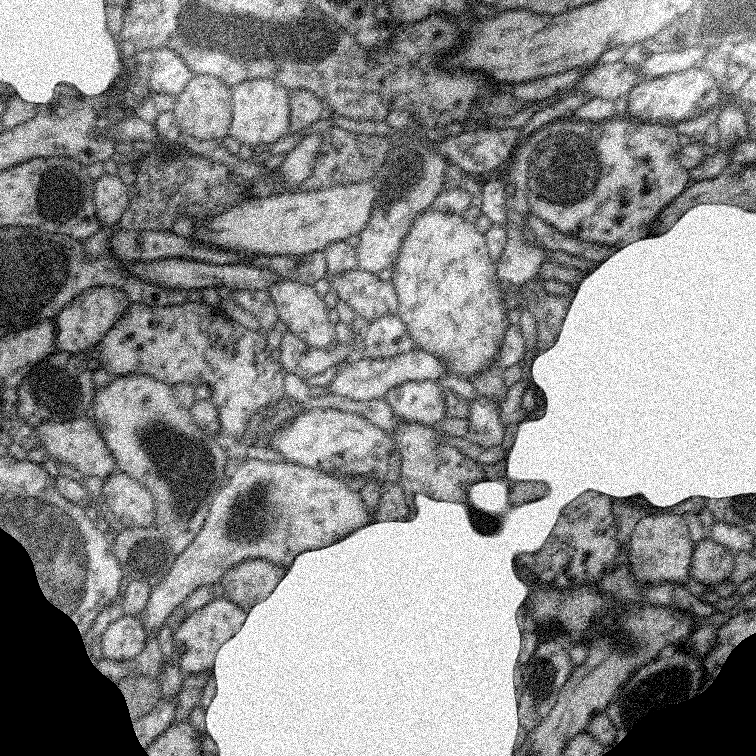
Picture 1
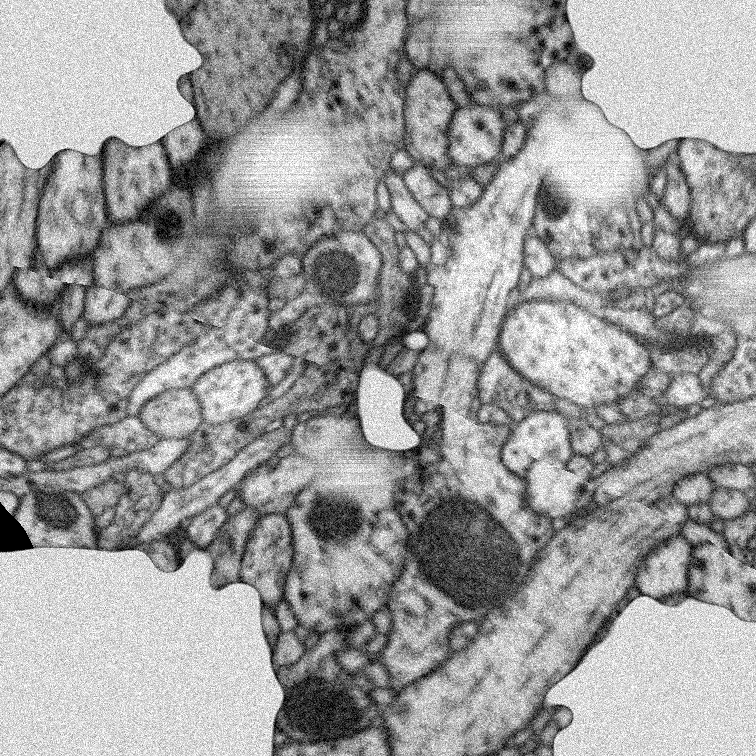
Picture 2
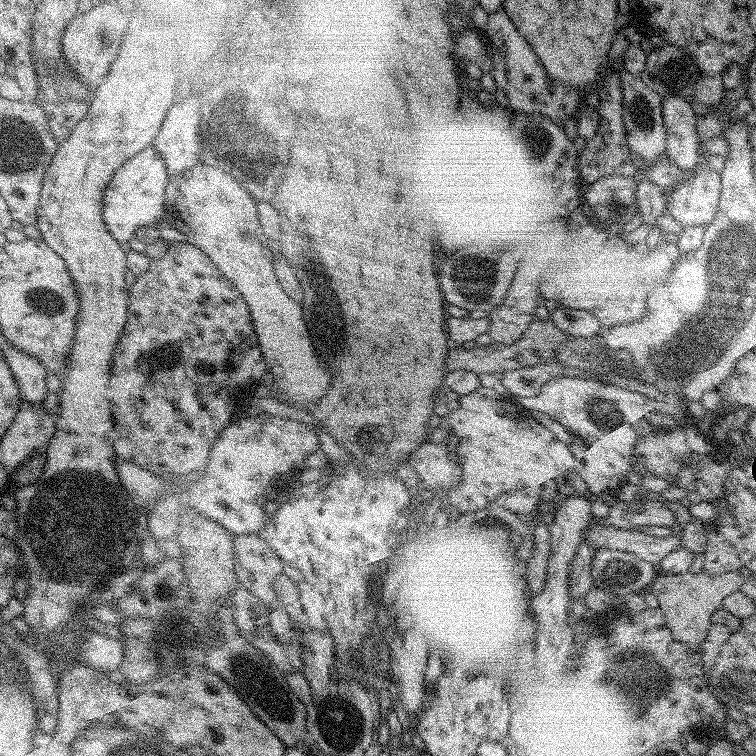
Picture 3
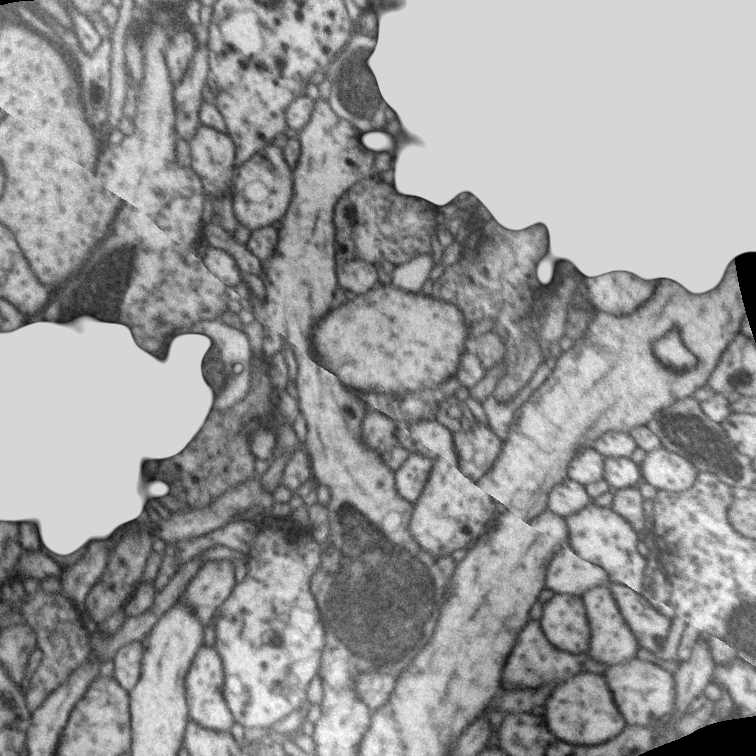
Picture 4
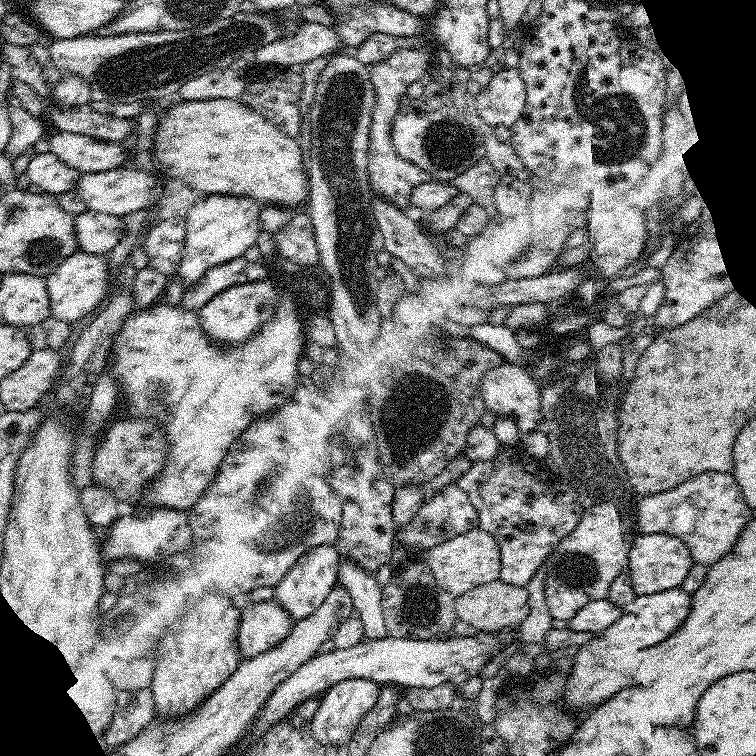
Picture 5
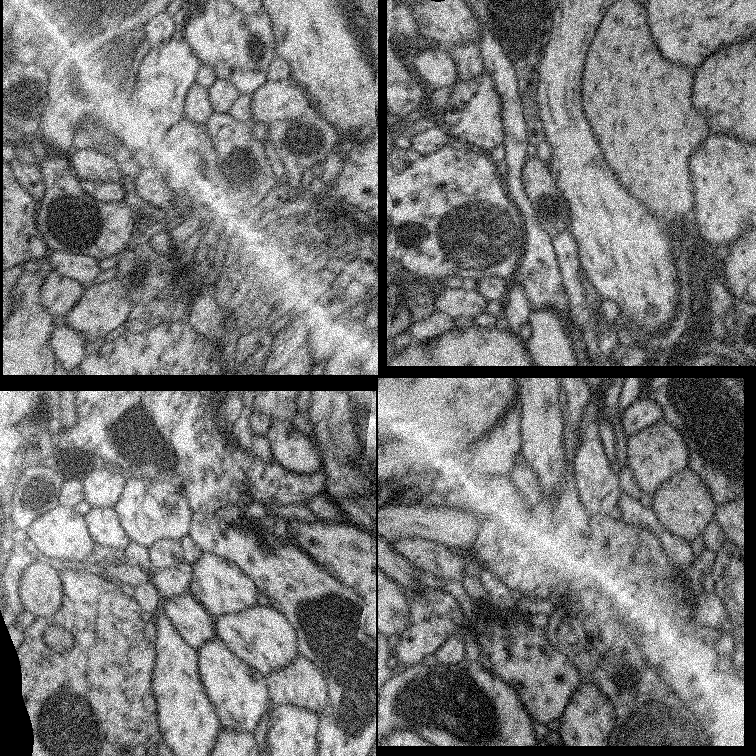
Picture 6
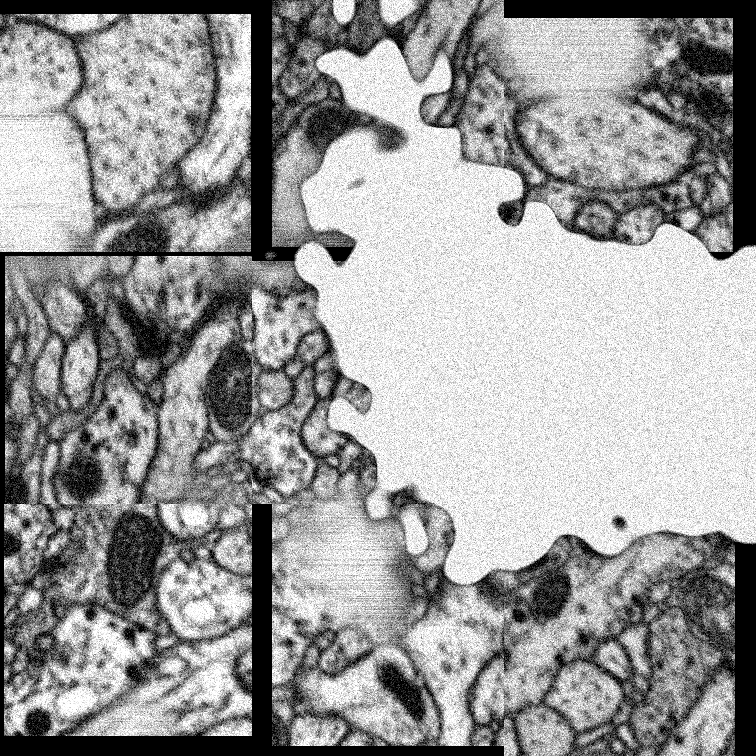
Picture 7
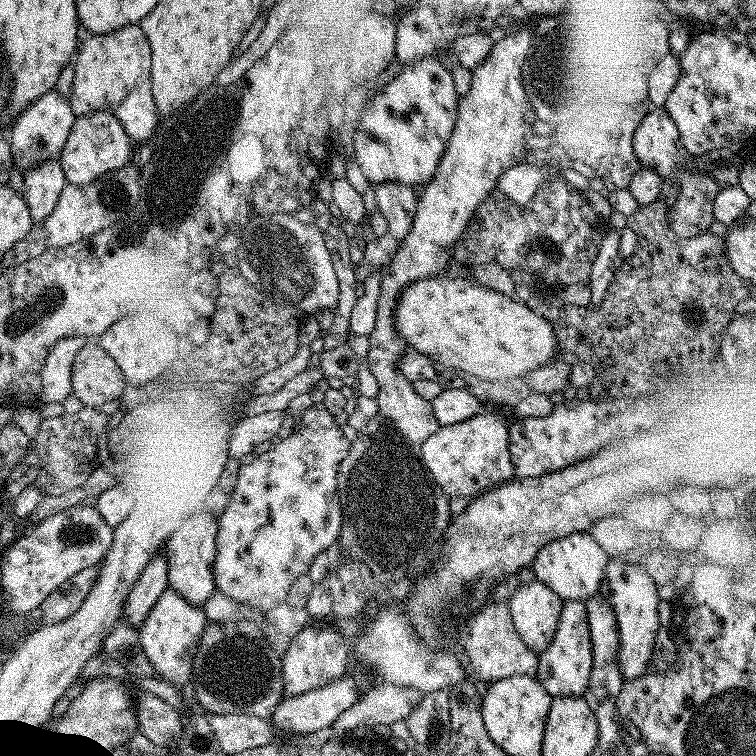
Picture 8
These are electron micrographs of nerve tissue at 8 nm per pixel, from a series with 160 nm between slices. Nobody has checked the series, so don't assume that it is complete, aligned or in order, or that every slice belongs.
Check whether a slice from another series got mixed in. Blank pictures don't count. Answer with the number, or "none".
3

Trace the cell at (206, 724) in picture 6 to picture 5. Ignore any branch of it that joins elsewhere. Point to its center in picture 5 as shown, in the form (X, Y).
(24, 232)

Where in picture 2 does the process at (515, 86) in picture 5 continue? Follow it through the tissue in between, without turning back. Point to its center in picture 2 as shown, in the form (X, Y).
(567, 80)

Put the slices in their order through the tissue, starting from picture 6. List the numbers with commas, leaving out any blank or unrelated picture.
6, 1, 7, 8, 4, 2, 5

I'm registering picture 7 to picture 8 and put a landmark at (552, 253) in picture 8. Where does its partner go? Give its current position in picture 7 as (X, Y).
(716, 57)

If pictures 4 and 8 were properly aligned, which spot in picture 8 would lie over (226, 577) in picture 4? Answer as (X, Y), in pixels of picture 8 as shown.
(258, 434)

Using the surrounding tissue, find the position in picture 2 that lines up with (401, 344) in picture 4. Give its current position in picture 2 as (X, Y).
(546, 351)

